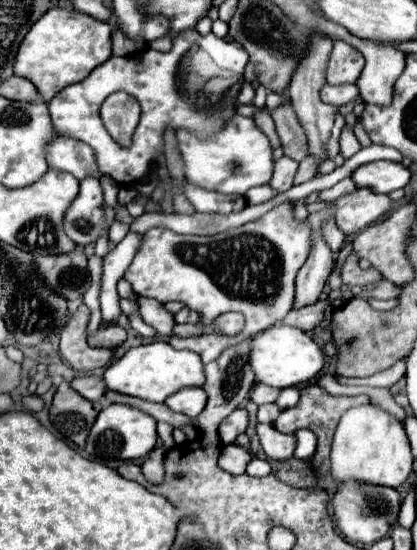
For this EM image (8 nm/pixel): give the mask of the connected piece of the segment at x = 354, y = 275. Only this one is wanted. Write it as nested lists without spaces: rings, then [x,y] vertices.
[[[351,252],[342,266],[342,280],[346,284],[368,284],[368,282],[380,280],[380,274],[374,268],[362,270],[359,266],[359,258]]]

